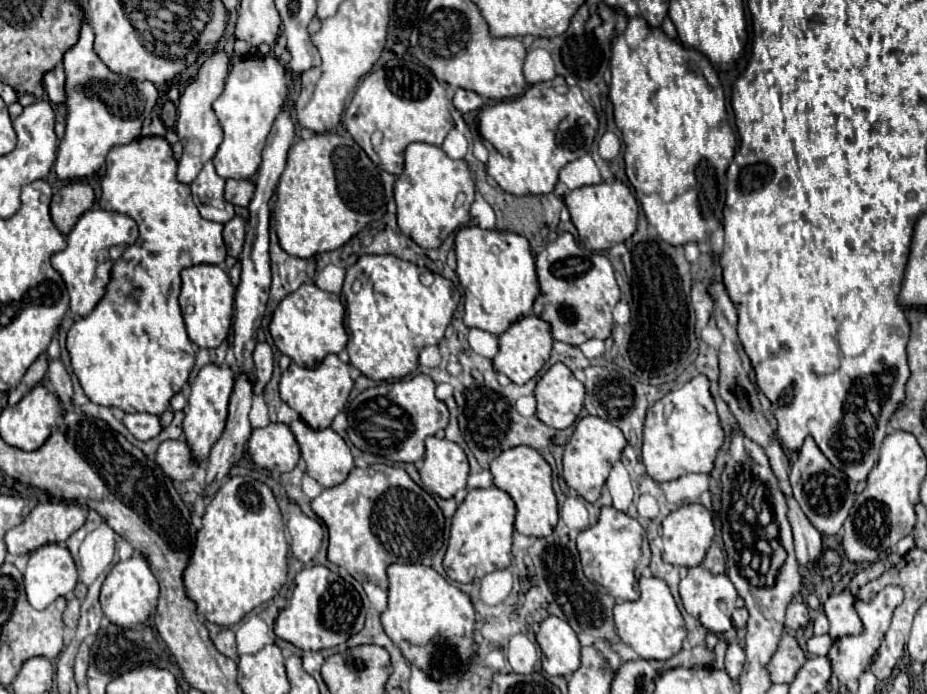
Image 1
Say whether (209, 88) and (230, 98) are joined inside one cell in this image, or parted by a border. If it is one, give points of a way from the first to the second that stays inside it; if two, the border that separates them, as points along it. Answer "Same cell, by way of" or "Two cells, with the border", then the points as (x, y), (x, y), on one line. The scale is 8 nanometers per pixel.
Two cells, with the border (223, 137), (220, 123), (217, 123), (216, 115), (213, 115), (212, 104), (224, 91), (224, 80), (228, 75), (230, 67)

